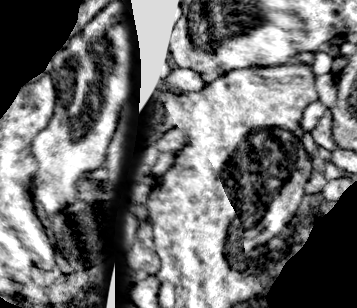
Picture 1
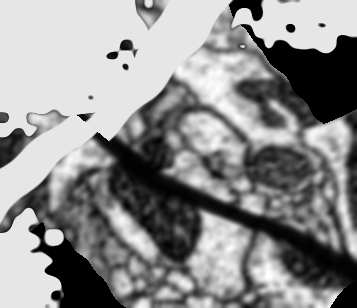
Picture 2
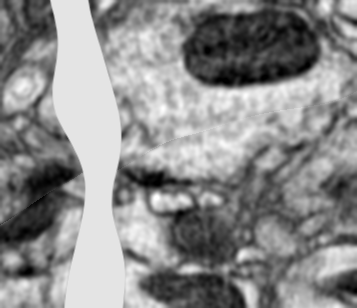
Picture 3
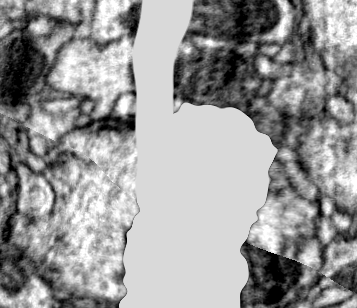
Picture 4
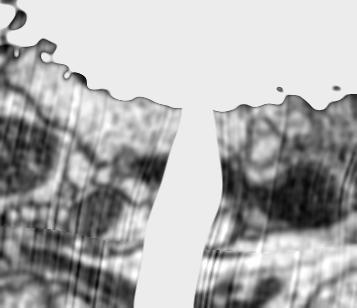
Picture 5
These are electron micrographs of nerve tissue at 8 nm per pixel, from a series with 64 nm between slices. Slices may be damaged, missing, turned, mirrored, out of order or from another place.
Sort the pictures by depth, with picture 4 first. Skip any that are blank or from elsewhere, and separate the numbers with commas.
4, 3, 1, 2, 5

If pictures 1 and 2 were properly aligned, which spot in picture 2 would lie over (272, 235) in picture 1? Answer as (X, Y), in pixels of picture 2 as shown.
(95, 209)

